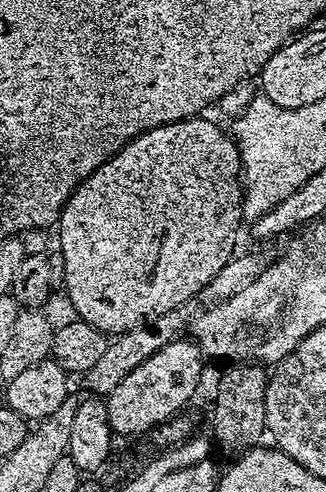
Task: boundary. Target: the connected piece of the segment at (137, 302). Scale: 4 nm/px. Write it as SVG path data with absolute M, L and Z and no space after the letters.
M204 115L188 117L185 121L166 123L138 134L74 190L72 198L65 203L64 210L60 213L58 230L60 229L60 249L64 252L62 285L68 288L68 301L76 312L73 314L102 334L129 333L158 319L158 315L166 315L166 311L174 311L179 305L186 303L186 299L201 293L210 283L210 279L214 279L214 275L218 275L218 271L222 271L224 264L232 260L237 252L236 240L240 237L240 224L246 221L240 148L236 146L229 130L227 133L222 126L215 125L206 118Z

